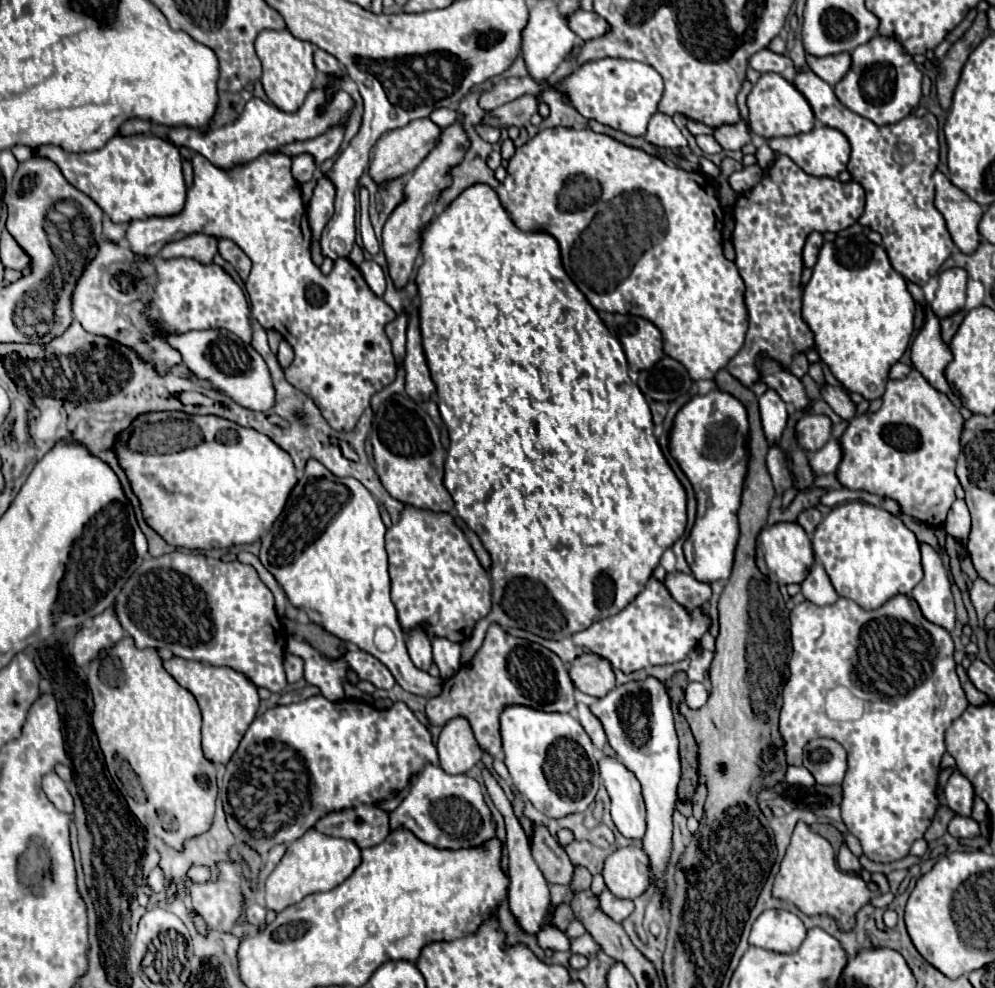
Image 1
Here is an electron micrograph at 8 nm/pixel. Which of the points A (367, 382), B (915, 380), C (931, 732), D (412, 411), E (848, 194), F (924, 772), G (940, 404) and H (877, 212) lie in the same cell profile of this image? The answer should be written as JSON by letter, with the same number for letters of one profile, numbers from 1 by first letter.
{"A":1,"B":2,"C":3,"D":4,"E":5,"F":3,"G":2,"H":6}

